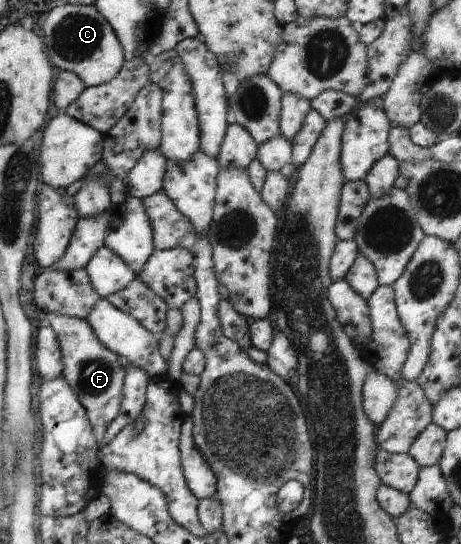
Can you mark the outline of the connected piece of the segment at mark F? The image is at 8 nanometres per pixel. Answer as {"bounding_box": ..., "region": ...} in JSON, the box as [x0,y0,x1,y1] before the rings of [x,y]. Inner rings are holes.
{"bounding_box":[44,313,126,444],"region":[[[47,313],[44,321],[52,328],[58,339],[62,353],[62,377],[74,390],[74,395],[78,396],[78,401],[86,411],[86,417],[94,429],[94,437],[101,444],[104,441],[104,433],[108,431],[108,425],[122,411],[122,385],[124,385],[124,377],[126,377],[125,365],[120,363],[120,356],[110,349],[106,349],[106,346],[98,341],[87,321],[77,317],[58,315],[58,313]]]}

